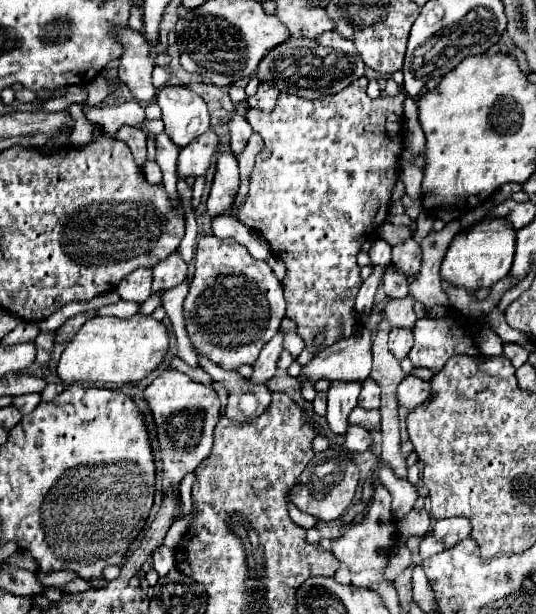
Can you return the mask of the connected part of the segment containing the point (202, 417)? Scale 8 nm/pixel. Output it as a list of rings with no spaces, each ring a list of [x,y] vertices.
[[[164,370],[144,390],[144,398],[148,400],[156,420],[158,442],[164,464],[162,484],[166,490],[168,486],[178,484],[182,476],[192,472],[210,454],[212,432],[220,420],[220,398],[212,386],[194,382],[178,370]]]

